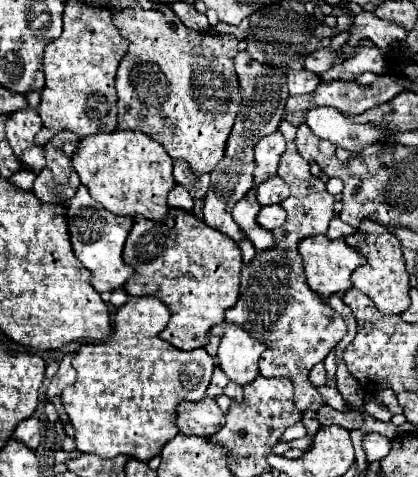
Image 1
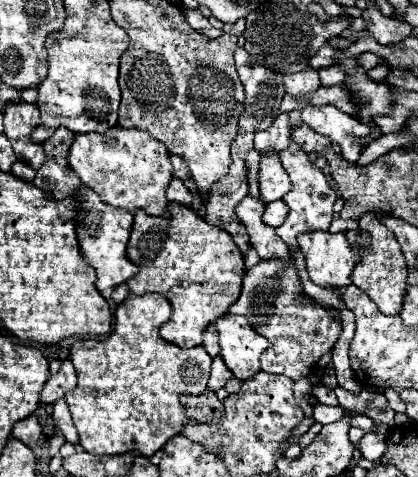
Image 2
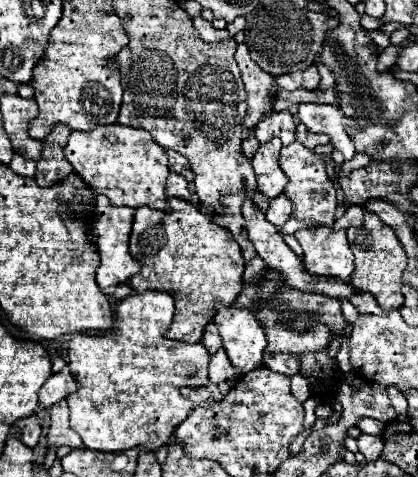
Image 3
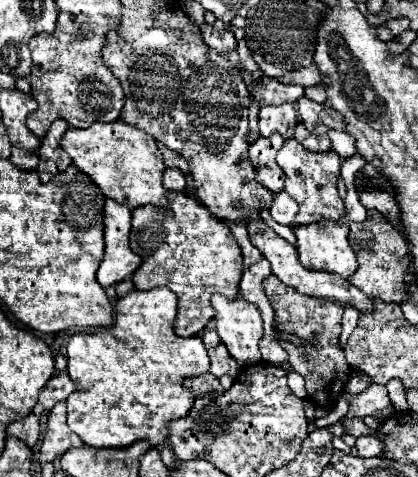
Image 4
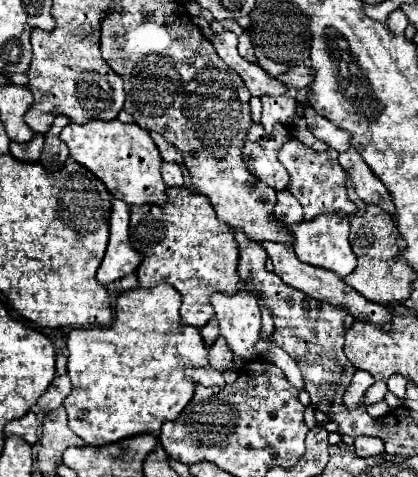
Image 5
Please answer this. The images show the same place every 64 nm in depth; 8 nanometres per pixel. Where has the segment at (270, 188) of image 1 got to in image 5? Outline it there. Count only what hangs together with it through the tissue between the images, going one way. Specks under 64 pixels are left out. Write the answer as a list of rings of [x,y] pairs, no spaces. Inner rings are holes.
[[[250,124],[246,146],[244,146],[244,160],[260,182],[266,182],[270,188],[284,190],[288,188],[288,172],[278,162],[278,150],[282,148],[284,140],[290,138],[290,130],[282,124],[274,126],[274,132],[268,136],[262,124]]]

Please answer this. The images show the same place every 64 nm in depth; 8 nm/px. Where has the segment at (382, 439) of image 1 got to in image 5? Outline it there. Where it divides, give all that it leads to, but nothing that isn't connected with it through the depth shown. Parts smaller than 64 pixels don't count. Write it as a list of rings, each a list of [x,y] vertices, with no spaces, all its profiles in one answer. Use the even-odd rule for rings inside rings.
[[[358,436],[354,442],[354,452],[358,456],[378,456],[384,454],[384,442],[372,436]]]

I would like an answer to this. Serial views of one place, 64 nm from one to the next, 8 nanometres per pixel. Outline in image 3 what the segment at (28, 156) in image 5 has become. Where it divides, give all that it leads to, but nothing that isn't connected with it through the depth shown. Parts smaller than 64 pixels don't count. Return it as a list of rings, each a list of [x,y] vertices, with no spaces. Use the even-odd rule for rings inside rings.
[[[14,154],[12,162],[10,162],[10,168],[18,174],[18,176],[26,176],[26,178],[32,178],[34,176],[34,170],[36,170],[36,164],[32,160],[26,160],[22,158],[20,154]]]

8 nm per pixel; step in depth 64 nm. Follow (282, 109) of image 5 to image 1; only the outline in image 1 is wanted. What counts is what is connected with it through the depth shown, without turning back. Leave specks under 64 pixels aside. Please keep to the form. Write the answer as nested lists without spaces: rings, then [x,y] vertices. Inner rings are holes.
[[[274,132],[256,144],[254,184],[262,184],[264,180],[270,180],[270,176],[278,174],[278,162],[280,162],[280,156],[284,154],[284,148],[286,148],[286,142],[280,136],[280,132]]]

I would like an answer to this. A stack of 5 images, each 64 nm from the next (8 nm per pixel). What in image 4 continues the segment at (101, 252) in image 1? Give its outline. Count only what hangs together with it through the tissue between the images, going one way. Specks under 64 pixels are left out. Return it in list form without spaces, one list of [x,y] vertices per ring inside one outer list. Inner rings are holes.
[[[110,198],[104,200],[104,240],[106,242],[104,242],[104,260],[98,268],[98,282],[102,288],[114,286],[114,284],[130,278],[142,264],[142,258],[136,256],[128,244],[130,220],[132,220],[132,210],[128,206],[122,206]]]

